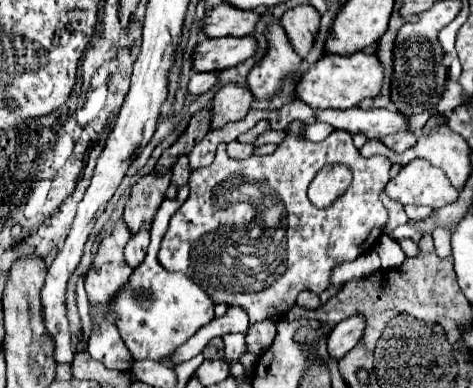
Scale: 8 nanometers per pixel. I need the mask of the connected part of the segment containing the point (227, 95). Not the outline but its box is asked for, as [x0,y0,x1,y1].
[212,83,254,129]

